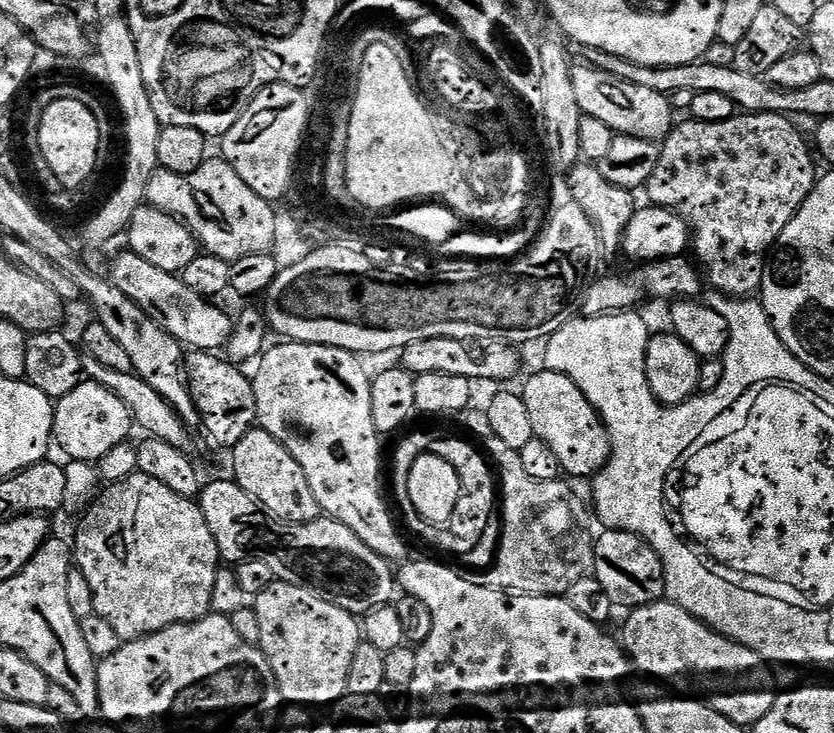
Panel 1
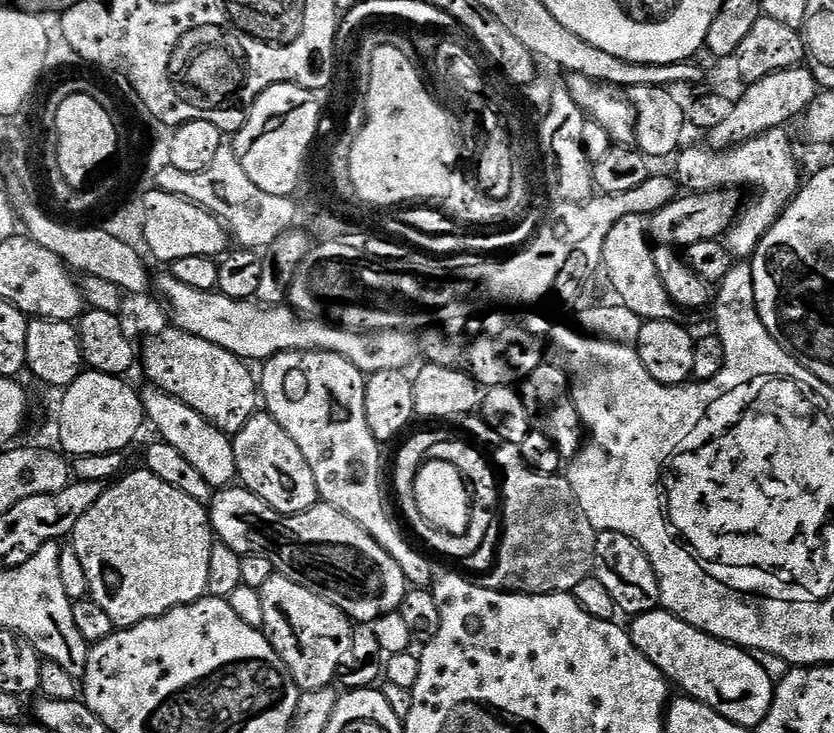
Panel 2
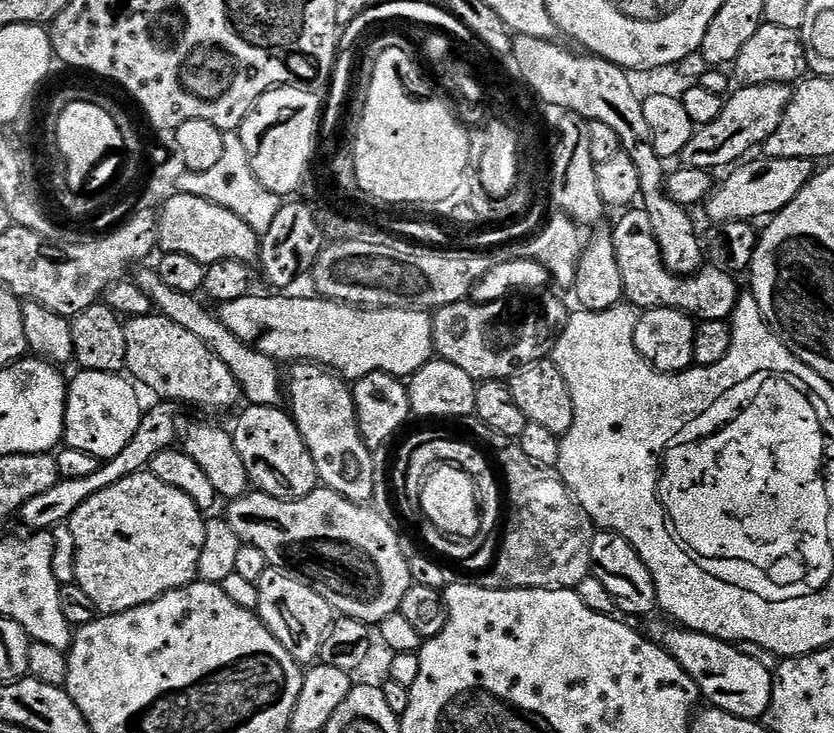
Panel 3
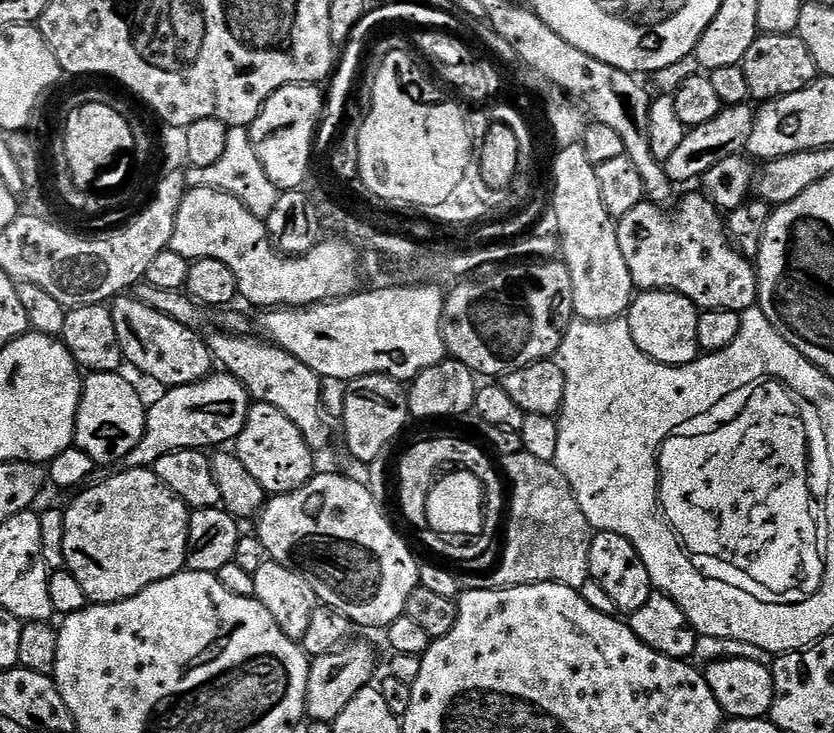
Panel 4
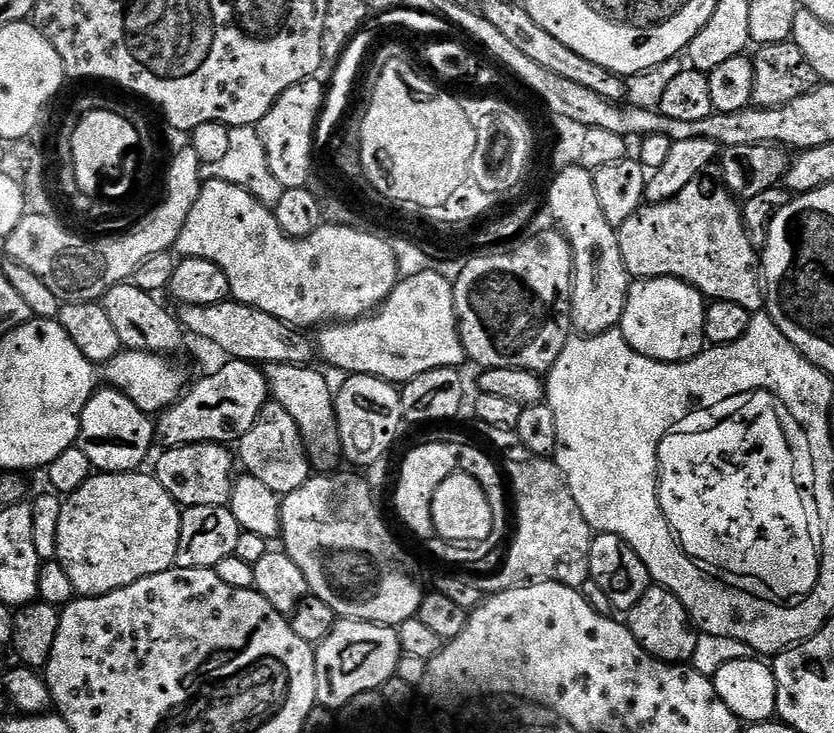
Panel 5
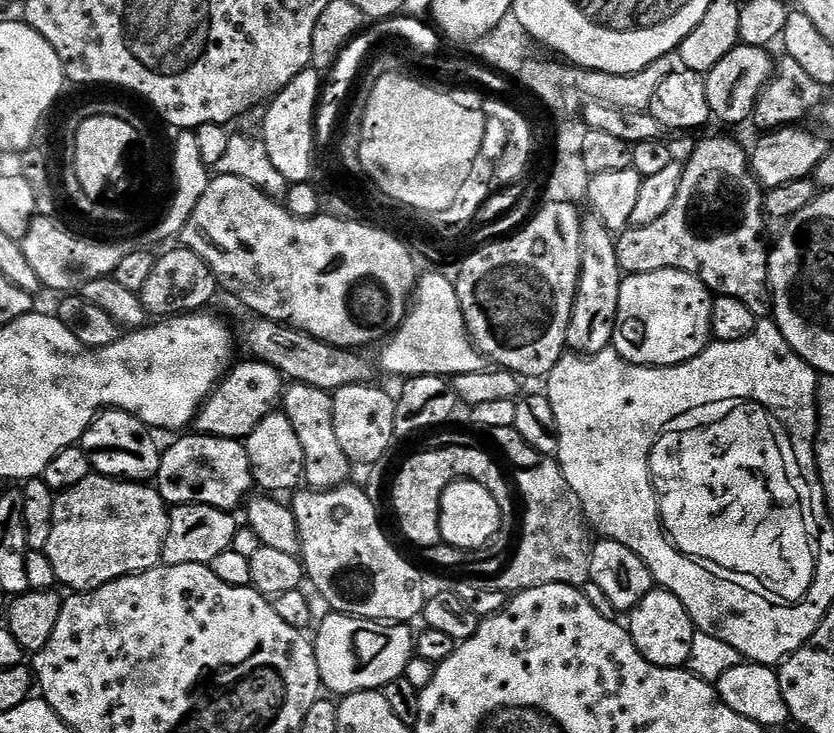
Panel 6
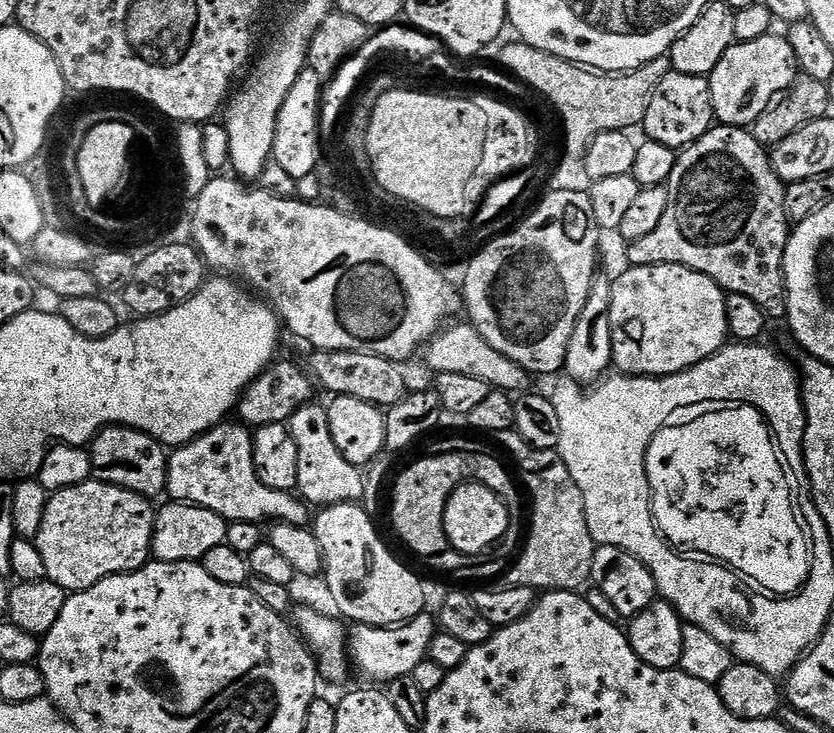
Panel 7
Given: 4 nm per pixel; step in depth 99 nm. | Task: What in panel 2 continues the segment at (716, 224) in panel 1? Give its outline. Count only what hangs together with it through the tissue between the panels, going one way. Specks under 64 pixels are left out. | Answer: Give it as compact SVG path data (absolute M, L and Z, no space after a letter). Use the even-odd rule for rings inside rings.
M787 127L766 130L752 140L728 148L685 147L675 157L675 179L683 187L685 184L689 193L715 192L721 188L737 186L736 184L749 184L756 188L756 197L741 207L736 223L726 233L726 244L733 257L751 258L755 255L762 238L772 229L774 222L778 222L778 218L788 209L788 203L800 190L802 175L800 176L800 168L796 165L796 152L792 149L788 131Z

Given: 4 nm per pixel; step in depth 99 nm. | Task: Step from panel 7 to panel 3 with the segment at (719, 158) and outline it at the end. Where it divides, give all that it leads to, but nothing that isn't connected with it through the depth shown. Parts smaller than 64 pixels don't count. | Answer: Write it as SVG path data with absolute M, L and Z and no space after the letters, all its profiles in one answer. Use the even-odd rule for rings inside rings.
M628 210L611 229L614 242L614 254L618 262L618 270L622 274L624 300L633 309L673 308L692 317L693 321L723 320L727 321L732 310L740 299L741 289L736 289L737 277L731 272L721 271L713 266L701 267L691 276L675 276L666 270L660 260L660 251L652 236L650 218L643 210Z

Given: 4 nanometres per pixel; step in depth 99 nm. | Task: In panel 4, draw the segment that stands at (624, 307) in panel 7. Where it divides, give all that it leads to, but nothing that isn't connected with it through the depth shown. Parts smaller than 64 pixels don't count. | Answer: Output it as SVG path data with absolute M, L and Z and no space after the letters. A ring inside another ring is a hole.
M641 291L626 313L632 341L651 360L660 364L692 364L701 355L698 346L698 318L701 309L677 292Z

